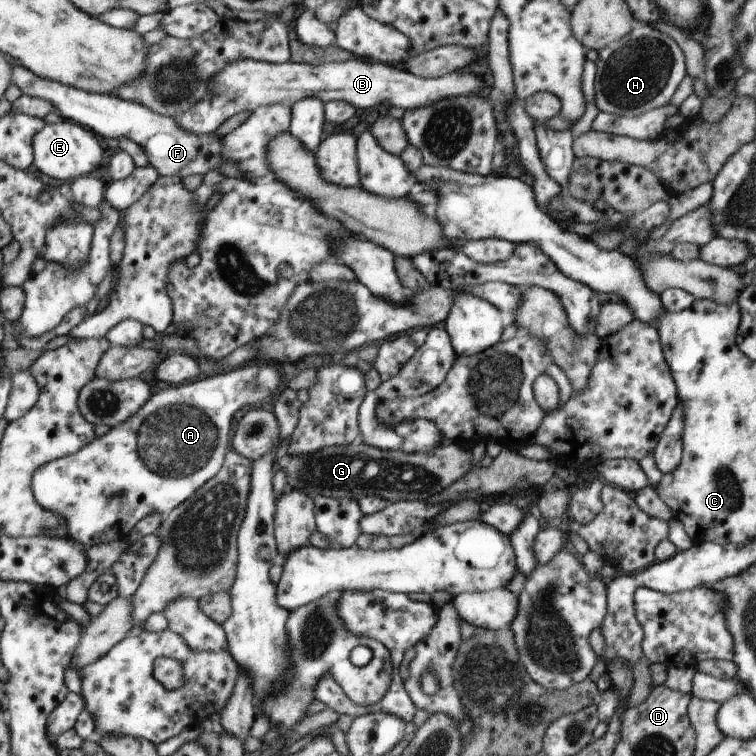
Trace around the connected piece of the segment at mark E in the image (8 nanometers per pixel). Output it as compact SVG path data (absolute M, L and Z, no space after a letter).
M62 120L56 124L47 125L33 141L36 168L43 174L64 180L65 184L83 176L91 176L103 158L103 148L97 136L87 130L84 125Z

